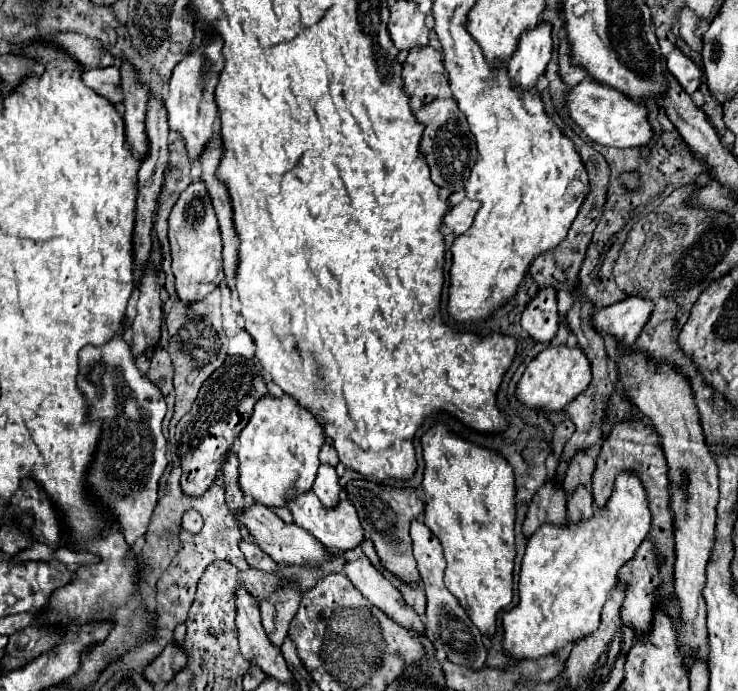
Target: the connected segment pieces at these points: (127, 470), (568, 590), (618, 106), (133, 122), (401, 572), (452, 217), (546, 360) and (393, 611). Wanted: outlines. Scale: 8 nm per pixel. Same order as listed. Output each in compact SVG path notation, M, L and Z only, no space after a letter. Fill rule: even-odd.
M124 336L114 338L104 348L84 346L80 350L80 390L84 396L94 402L92 418L104 418L104 434L100 440L100 452L96 452L96 462L88 472L88 488L96 500L108 506L118 522L118 528L124 532L130 546L136 538L144 536L150 524L150 516L158 502L158 480L164 474L166 460L166 438L162 436L162 420L166 416L166 400L160 388L146 378L134 364L132 350ZM102 360L108 370L104 372L104 396L96 398L92 386L84 378L92 362Z
M622 472L616 478L612 498L604 510L596 510L594 518L578 522L576 526L540 526L532 538L528 538L526 554L522 558L522 570L518 580L518 604L504 612L502 616L502 648L514 660L538 660L542 656L552 656L560 652L566 644L584 640L590 632L598 630L600 612L608 600L608 592L616 586L618 570L634 556L638 546L644 542L650 530L650 510L646 502L646 492L640 478L634 474Z
M592 78L582 80L574 88L564 94L566 110L570 120L582 128L582 132L600 146L616 146L616 148L634 148L644 146L652 138L652 126L648 122L648 112L644 106L636 106L628 102L618 90L610 86L600 86L600 82L592 82Z
M120 66L122 74L122 90L124 90L124 124L126 124L126 140L130 142L132 152L138 156L146 156L146 132L144 132L144 120L146 120L146 102L148 92L144 86L138 84L132 66Z
M356 478L350 480L344 486L346 498L352 502L352 506L358 512L358 518L368 534L368 538L374 542L374 548L384 562L384 568L390 570L394 576L398 576L404 582L418 582L420 574L416 568L416 560L412 556L412 540L408 534L410 520L422 514L424 504L414 488L386 488L382 484Z
M464 198L458 206L448 210L448 214L444 216L444 226L448 226L454 234L464 234L472 226L478 208L480 208L480 202L472 202Z
M550 346L544 352L540 352L524 370L518 388L516 398L522 406L542 412L560 412L564 410L578 394L582 394L590 384L590 362L586 354L580 348L568 348L568 346Z
M358 558L356 562L346 564L344 574L364 594L364 598L386 612L396 624L418 636L426 634L420 616L404 602L398 588L368 562L368 558Z

